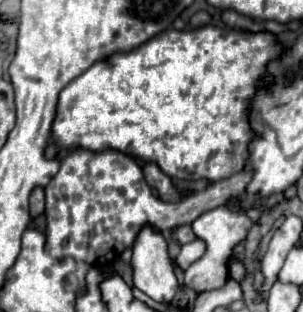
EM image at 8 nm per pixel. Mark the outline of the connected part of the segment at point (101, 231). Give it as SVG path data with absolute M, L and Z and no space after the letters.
M72 150L64 156L58 174L44 188L48 220L46 248L54 258L72 256L96 266L108 264L116 260L124 248L134 244L134 238L144 224L152 224L162 232L168 228L190 224L202 212L224 206L234 196L242 196L248 184L250 170L242 170L226 180L190 194L188 198L182 198L180 202L162 202L160 198L152 196L142 168L130 156L114 150Z

